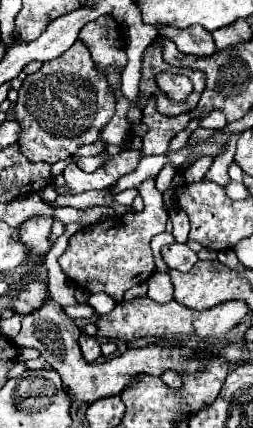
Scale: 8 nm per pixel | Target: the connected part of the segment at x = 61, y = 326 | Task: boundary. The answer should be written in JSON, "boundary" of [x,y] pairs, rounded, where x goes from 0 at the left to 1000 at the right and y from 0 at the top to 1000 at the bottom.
{"boundary":[[[182,694],[174,708],[134,722],[126,731],[95,736],[87,745],[87,769],[63,783],[63,806],[71,811],[134,811],[158,820],[158,829],[221,862],[253,890],[261,918],[292,932],[364,942],[372,932],[427,928],[427,923],[466,923],[498,895],[545,871],[593,871],[593,876],[632,876],[656,862],[688,862],[727,871],[751,848],[767,848],[767,825],[727,811],[561,811],[561,815],[514,815],[474,834],[443,834],[435,853],[411,857],[372,857],[332,843],[324,820],[308,811],[308,778],[316,769],[300,764],[292,745],[253,731],[253,722],[206,699]]]}

